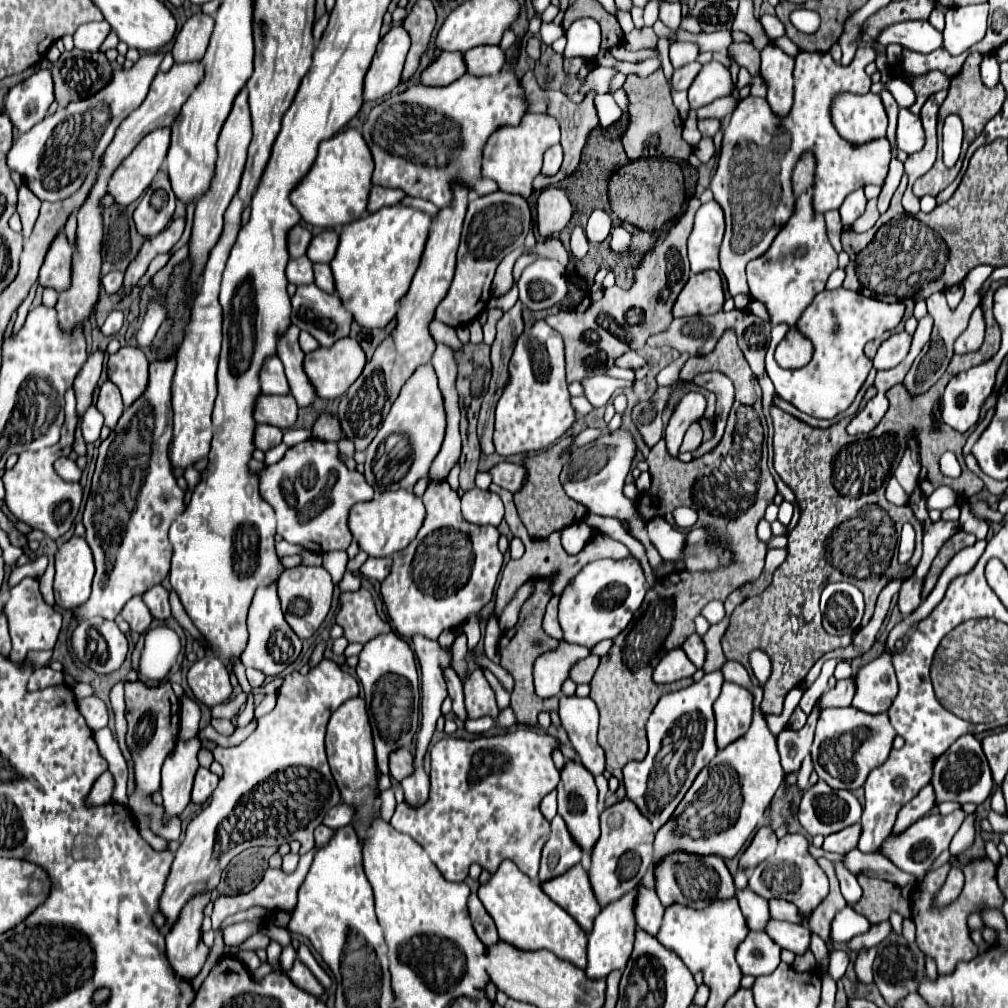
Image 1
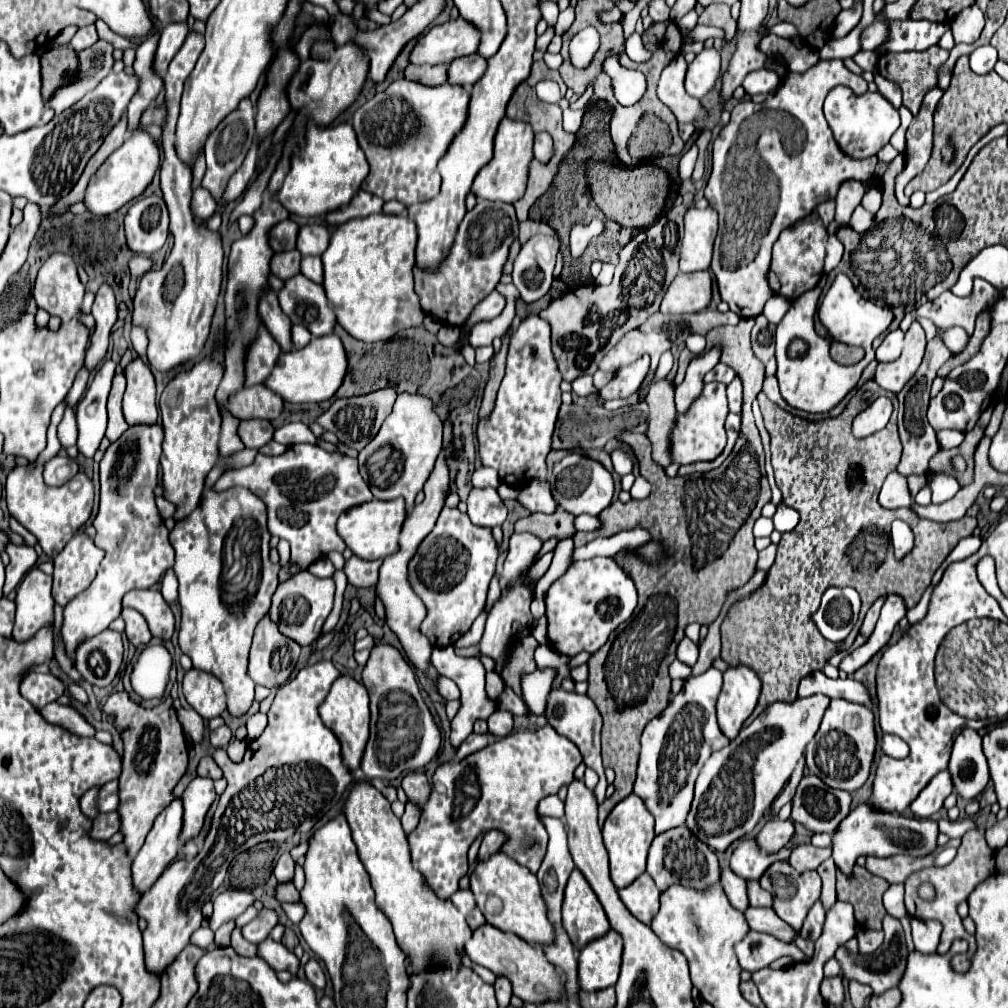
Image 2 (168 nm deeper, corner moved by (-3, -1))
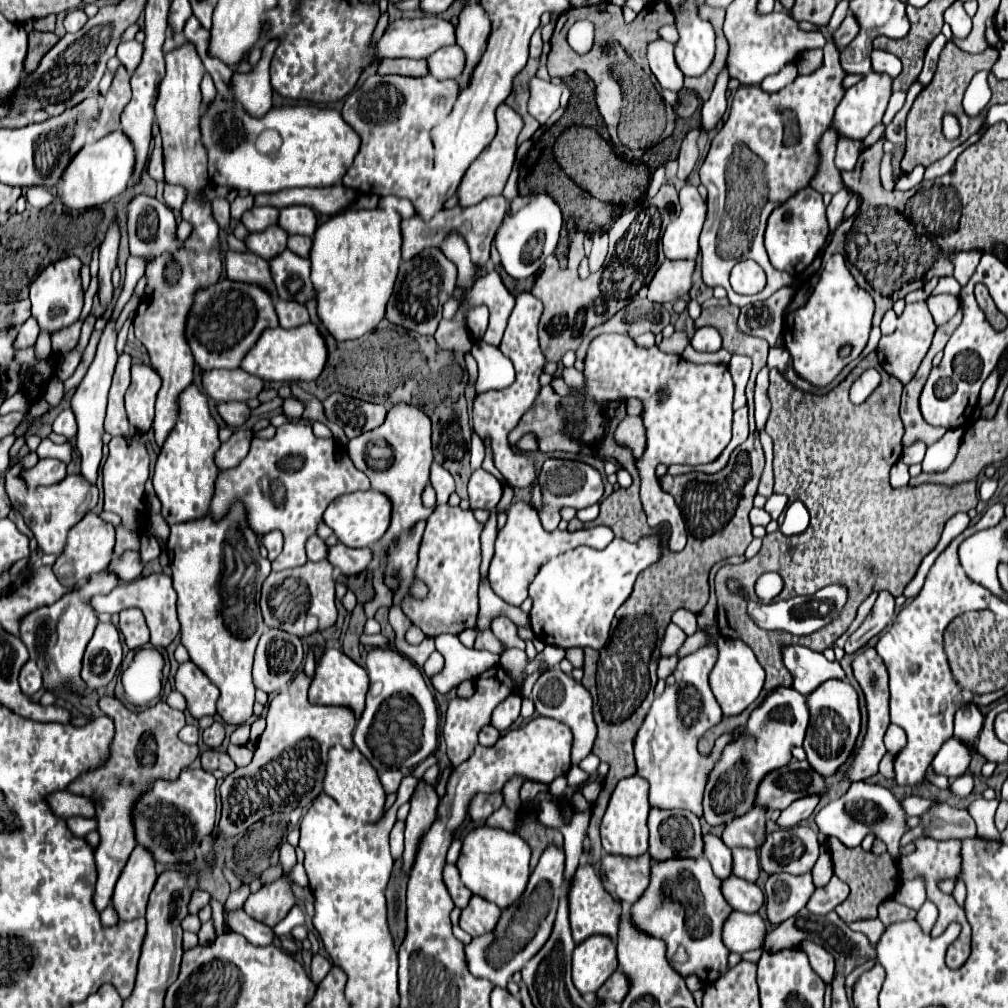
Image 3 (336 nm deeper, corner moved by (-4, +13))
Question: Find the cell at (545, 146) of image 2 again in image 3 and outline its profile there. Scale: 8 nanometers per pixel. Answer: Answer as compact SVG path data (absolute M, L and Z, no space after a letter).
M532 77L528 83L530 99L528 99L528 113L544 123L558 107L560 107L560 85L552 85L550 81L542 81L538 77Z

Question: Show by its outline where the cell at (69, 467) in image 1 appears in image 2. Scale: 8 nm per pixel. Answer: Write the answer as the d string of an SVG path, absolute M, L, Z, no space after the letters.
M57 455L49 463L45 463L43 475L45 475L47 485L63 485L77 473L79 473L79 465L71 457Z

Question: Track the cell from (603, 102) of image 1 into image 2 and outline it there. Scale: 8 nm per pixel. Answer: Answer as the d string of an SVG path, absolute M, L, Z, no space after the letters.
M539 81L537 83L537 97L547 103L559 103L562 109L570 106L569 101L565 97L561 97L559 85L555 81Z

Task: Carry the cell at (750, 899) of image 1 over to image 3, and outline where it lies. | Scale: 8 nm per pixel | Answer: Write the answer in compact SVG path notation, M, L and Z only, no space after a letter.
M704 833L702 841L704 841L704 857L710 861L714 875L718 879L730 875L732 857L730 857L730 849L722 843L722 839L712 833Z

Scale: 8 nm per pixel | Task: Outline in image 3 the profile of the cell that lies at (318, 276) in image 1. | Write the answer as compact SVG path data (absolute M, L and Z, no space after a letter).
M290 235L288 237L288 249L300 257L308 257L310 241L312 241L312 237L306 237L306 235Z

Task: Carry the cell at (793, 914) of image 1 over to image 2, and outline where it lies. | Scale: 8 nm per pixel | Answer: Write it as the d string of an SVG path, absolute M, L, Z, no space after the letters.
M747 881L747 891L749 891L751 907L773 907L773 895L761 889L757 881Z

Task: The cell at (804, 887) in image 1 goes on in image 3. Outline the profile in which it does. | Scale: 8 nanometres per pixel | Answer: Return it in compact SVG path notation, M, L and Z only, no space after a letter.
M780 873L778 877L768 877L764 889L768 923L776 925L794 917L802 907L806 907L814 889L816 887L812 883L810 873L802 877L790 877L788 873Z

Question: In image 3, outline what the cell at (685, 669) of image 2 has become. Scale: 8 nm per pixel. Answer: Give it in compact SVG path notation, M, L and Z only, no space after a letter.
M672 655L672 657L664 657L660 663L658 663L658 679L666 679L672 671L674 671L674 667L676 667L676 663L678 663L678 657L676 655Z

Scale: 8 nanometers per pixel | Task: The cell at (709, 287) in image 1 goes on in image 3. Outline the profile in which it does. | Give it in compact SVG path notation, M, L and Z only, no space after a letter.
M664 261L648 283L648 299L666 303L688 295L692 287L694 261Z

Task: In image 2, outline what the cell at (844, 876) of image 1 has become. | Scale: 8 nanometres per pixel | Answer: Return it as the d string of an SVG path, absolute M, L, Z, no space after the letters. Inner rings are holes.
M859 805L845 817L845 823L835 833L833 839L833 861L837 869L845 875L853 875L853 865L859 855L875 855L875 847L889 847L889 855L911 855L925 857L937 849L939 827L935 819L917 819L905 815L881 815L873 811L869 805ZM871 851L871 853L869 853Z

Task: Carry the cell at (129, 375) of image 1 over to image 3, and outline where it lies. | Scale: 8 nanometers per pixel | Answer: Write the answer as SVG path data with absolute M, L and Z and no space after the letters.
M148 365L132 367L132 385L126 391L126 413L130 427L148 433L154 421L154 403L160 389L158 375Z

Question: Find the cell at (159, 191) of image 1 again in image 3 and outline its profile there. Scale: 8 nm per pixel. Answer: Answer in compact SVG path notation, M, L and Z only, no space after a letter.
M136 195L128 205L128 237L130 237L130 253L134 257L142 257L146 263L156 261L164 253L176 253L184 245L176 237L176 219L172 209L148 195Z

